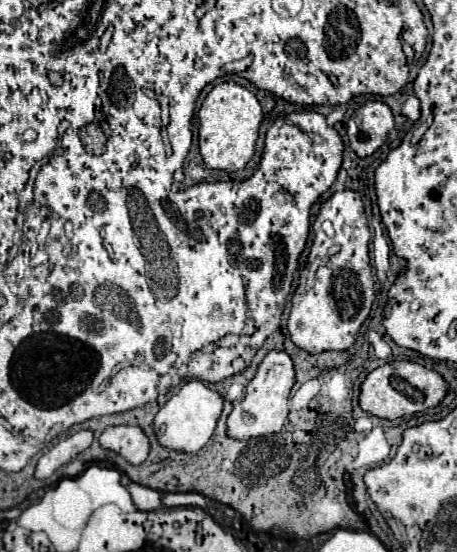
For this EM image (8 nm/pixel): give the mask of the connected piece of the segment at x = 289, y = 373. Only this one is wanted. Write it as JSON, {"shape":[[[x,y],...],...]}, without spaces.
{"shape":[[[269,351],[263,363],[259,365],[255,377],[247,385],[245,399],[237,403],[227,419],[227,433],[235,439],[249,439],[249,437],[261,437],[279,433],[287,413],[289,413],[289,393],[295,385],[295,369],[293,359],[285,351]]]}

